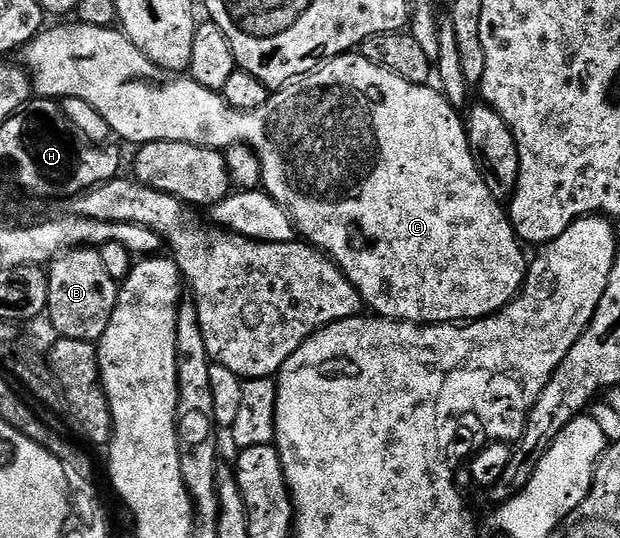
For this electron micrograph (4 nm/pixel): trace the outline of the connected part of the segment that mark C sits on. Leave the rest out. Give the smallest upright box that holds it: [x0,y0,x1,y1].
[31,28,527,326]

